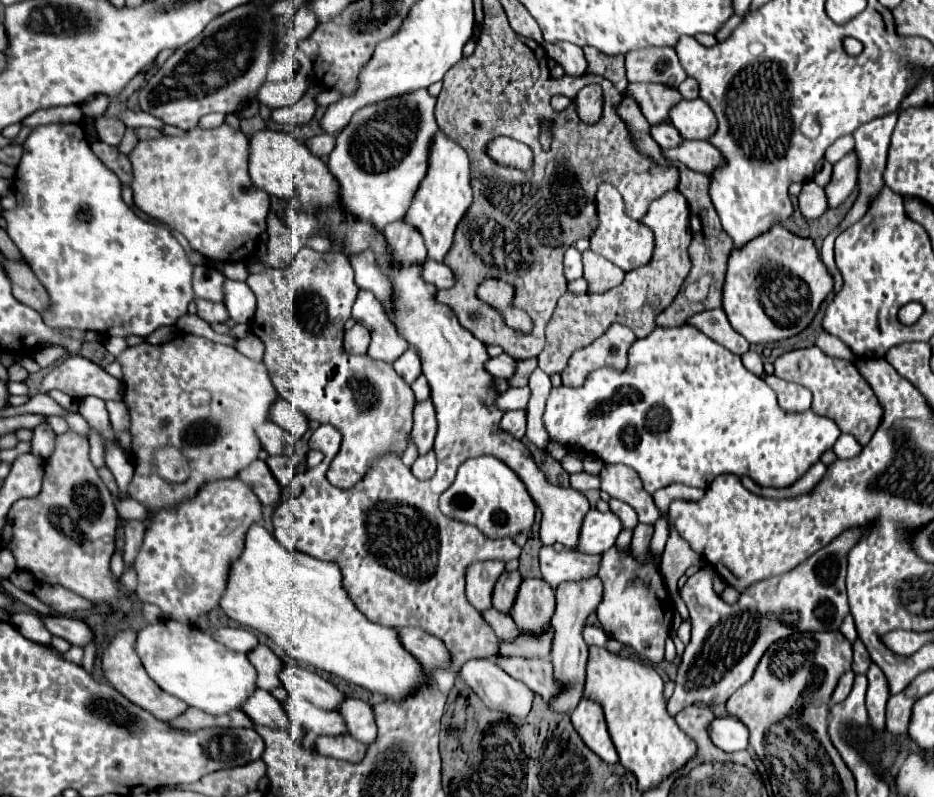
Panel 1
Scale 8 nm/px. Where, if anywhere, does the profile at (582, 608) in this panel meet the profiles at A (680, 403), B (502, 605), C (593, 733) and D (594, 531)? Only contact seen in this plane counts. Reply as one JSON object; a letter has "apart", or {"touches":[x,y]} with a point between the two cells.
{"A":"apart","B":"apart","C":{"touches":[576,706]},"D":"apart"}

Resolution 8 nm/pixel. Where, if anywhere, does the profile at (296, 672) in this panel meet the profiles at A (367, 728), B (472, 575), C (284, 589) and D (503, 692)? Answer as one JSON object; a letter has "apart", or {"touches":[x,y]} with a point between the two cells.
{"A":{"touches":[340,703]},"B":"apart","C":{"touches":[307,667]},"D":"apart"}

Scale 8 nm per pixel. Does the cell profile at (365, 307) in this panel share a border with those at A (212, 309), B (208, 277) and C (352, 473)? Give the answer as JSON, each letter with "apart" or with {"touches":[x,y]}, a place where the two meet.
{"A":"apart","B":"apart","C":{"touches":[378,359]}}

